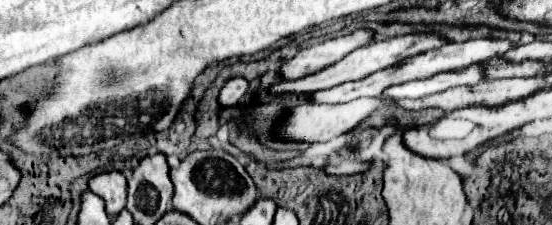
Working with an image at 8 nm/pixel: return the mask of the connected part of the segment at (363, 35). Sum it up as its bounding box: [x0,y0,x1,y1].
[279,30,371,80]

